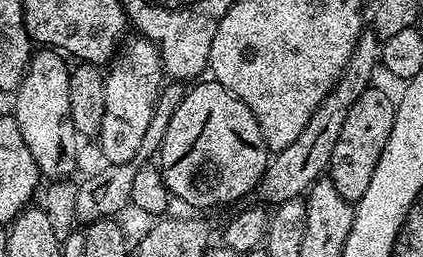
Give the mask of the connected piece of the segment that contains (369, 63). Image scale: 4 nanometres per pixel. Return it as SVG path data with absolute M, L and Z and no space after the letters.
M365 29L354 47L349 64L342 71L342 76L335 83L334 88L326 95L325 101L318 106L309 119L309 124L302 131L300 137L289 145L288 149L276 152L269 160L262 181L257 188L258 194L281 204L285 200L296 199L302 196L312 184L316 182L330 166L333 148L341 135L341 128L348 117L348 111L353 102L361 97L371 86L373 69L382 58L382 44L375 32Z

